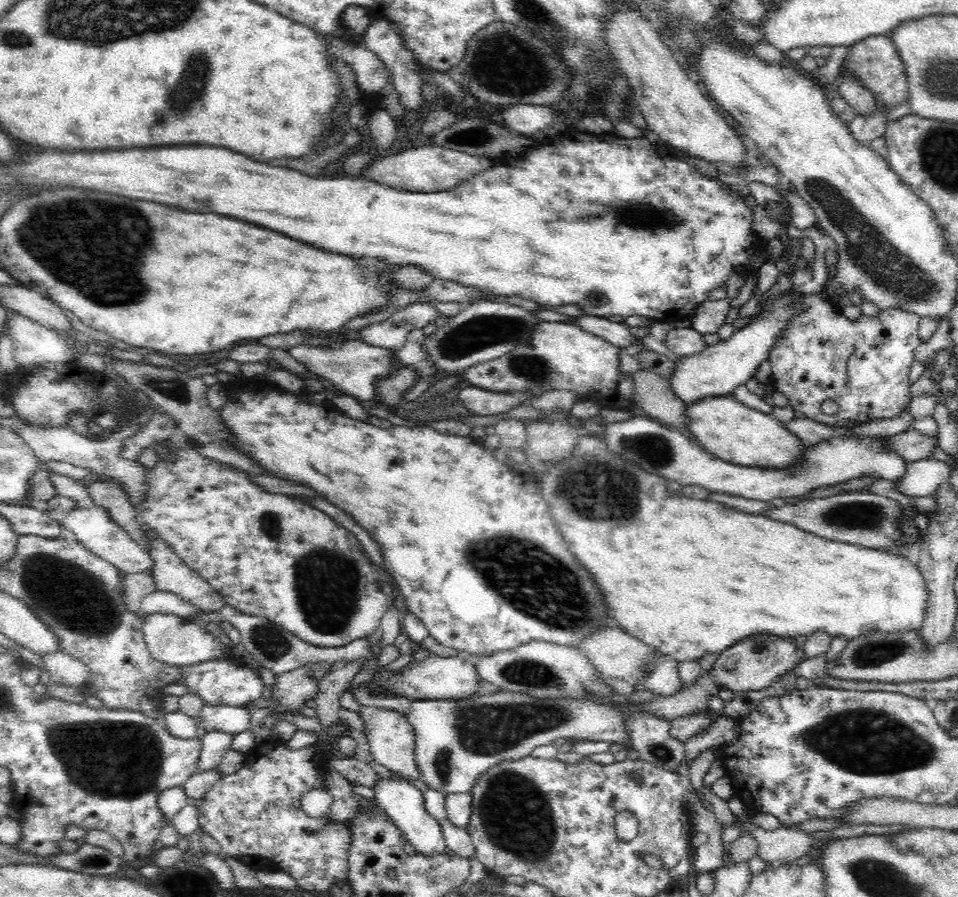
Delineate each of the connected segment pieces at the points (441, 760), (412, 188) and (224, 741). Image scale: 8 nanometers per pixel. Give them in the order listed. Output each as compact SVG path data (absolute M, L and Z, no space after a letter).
M496 691L479 693L464 700L412 700L407 713L408 722L416 733L416 763L420 779L430 788L442 793L471 792L476 780L505 760L520 760L530 755L534 748L553 744L557 738L574 738L580 741L621 743L621 748L631 749L625 720L621 712L595 702L533 698L519 692Z
M438 145L421 146L417 149L407 149L402 154L382 158L380 162L373 162L371 166L365 166L362 174L377 183L386 184L395 189L408 192L442 192L442 190L452 190L460 186L462 182L469 181L478 172L484 172L492 168L493 159L488 157L466 154L459 150L452 150Z
M207 731L202 739L202 752L197 771L214 770L228 750L233 748L234 735L229 732Z

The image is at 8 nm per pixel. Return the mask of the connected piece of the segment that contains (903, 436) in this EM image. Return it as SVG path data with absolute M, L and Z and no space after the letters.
M913 427L888 437L887 444L907 462L932 458L932 451L938 446L936 437L926 437Z

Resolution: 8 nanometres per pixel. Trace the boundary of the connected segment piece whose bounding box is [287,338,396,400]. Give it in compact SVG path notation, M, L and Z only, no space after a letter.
M346 340L336 342L332 348L316 348L316 346L296 345L296 348L287 350L290 356L304 364L314 377L318 376L327 384L327 388L335 394L342 391L344 395L352 396L356 400L372 400L375 396L374 380L388 376L392 372L392 366L396 364L396 356L390 349L358 340Z

